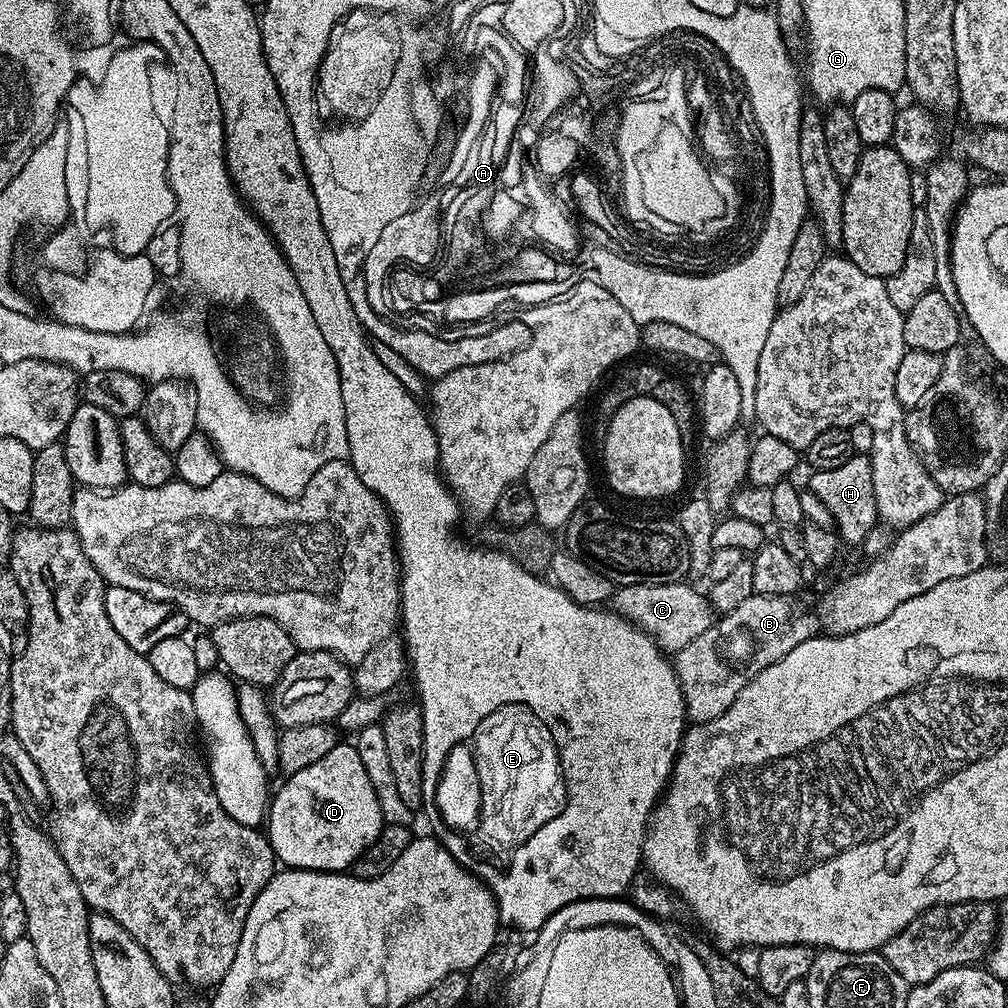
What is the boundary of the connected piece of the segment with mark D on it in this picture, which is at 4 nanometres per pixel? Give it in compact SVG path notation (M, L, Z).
M338 742L330 754L318 758L314 766L298 770L283 781L280 789L275 789L266 813L266 835L277 861L285 869L305 868L311 872L339 872L351 869L353 862L371 846L374 838L385 826L382 810L378 806L378 794L370 786L370 774L358 758L355 743Z

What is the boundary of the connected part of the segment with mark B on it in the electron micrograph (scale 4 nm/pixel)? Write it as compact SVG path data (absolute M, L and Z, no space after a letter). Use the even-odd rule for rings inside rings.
M754 594L750 598L746 598L746 602L742 602L742 606L721 615L706 630L706 634L698 634L698 638L694 638L694 642L687 644L681 652L675 653L674 656L676 677L682 686L684 705L688 707L688 720L697 724L705 724L718 718L718 714L726 714L726 710L730 710L730 702L734 702L734 698L738 698L740 691L758 673L766 670L766 666L778 662L778 658L790 654L790 650L794 650L794 646L806 642L812 636L817 635L817 632L817 613L813 609L811 612L796 596L757 596Z

